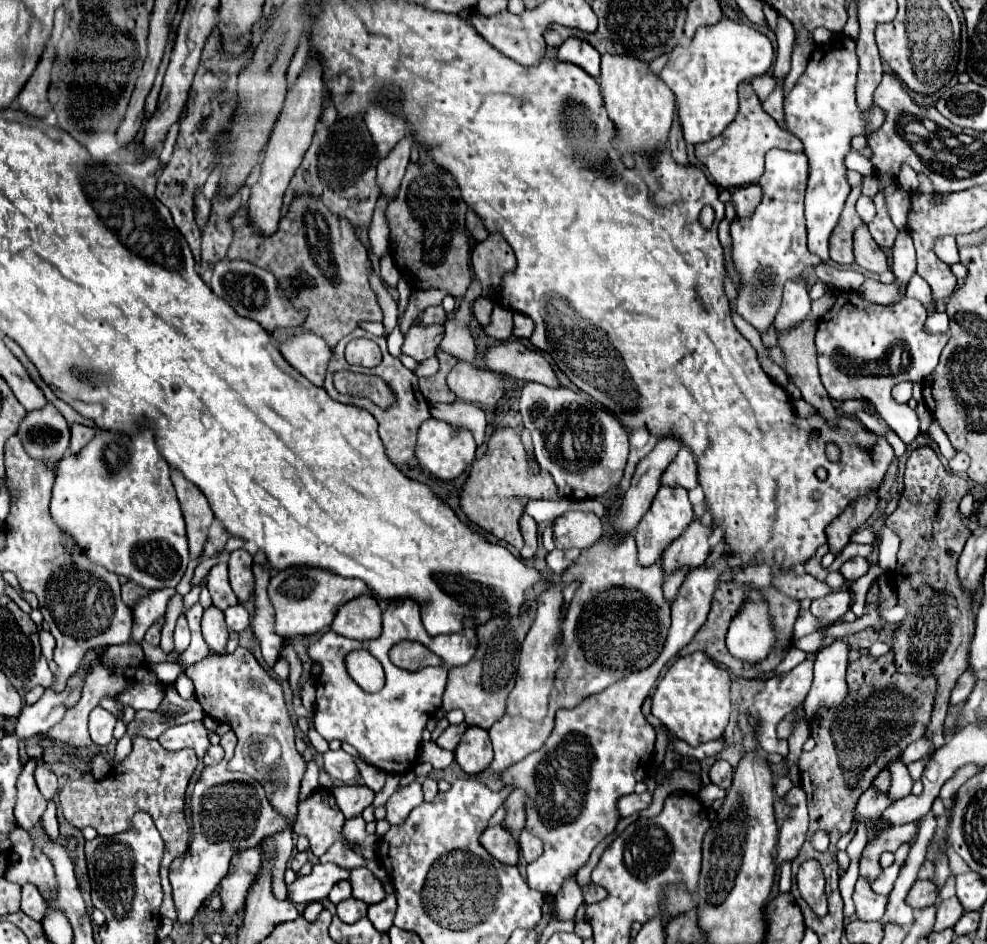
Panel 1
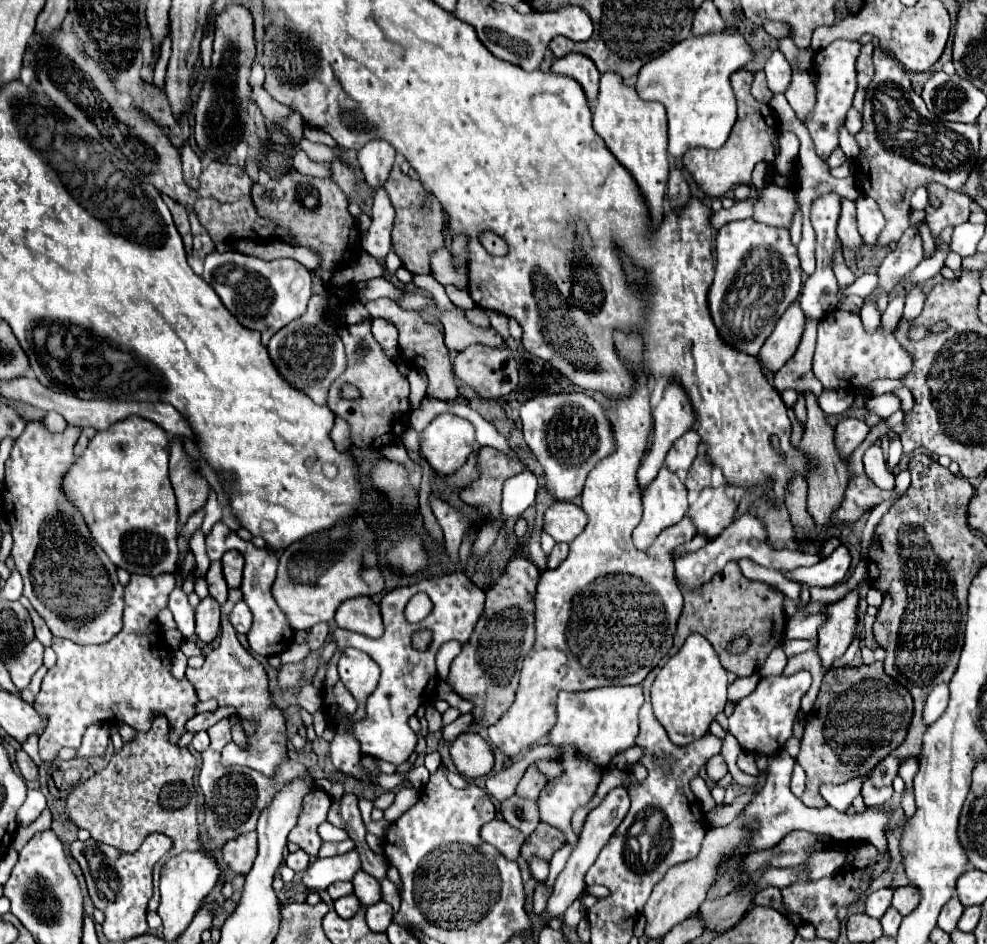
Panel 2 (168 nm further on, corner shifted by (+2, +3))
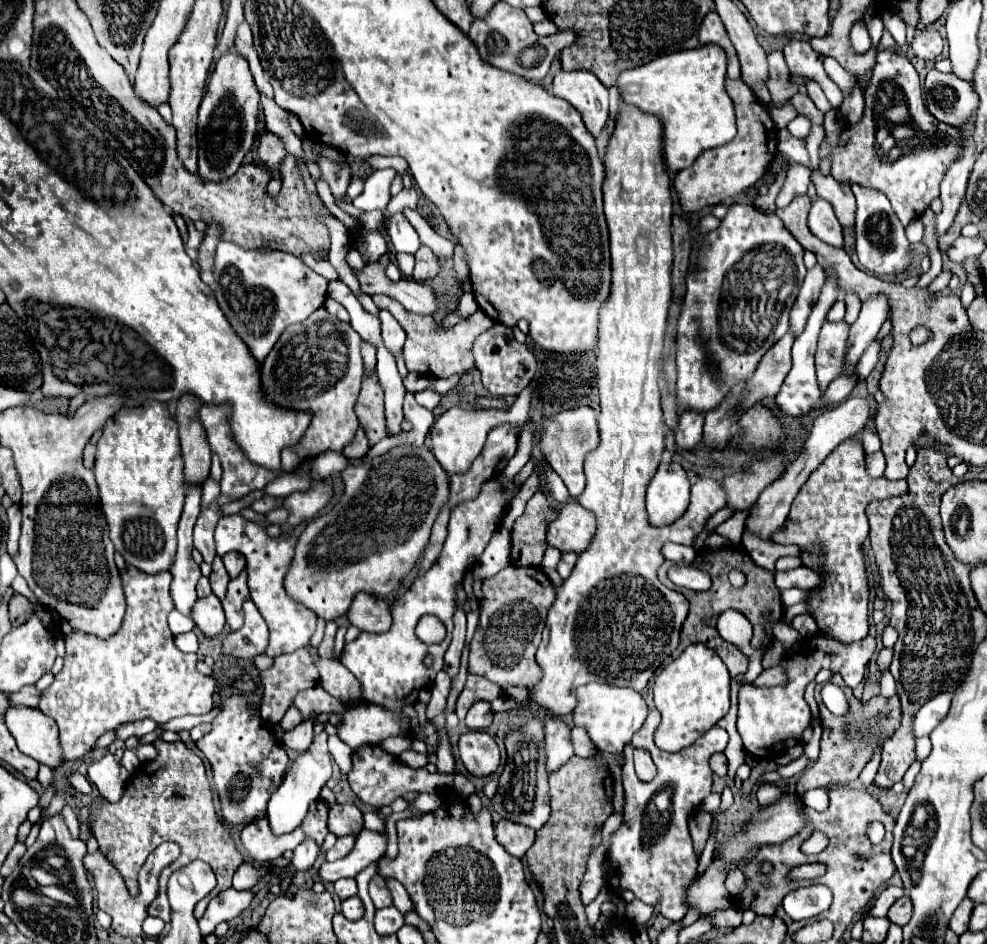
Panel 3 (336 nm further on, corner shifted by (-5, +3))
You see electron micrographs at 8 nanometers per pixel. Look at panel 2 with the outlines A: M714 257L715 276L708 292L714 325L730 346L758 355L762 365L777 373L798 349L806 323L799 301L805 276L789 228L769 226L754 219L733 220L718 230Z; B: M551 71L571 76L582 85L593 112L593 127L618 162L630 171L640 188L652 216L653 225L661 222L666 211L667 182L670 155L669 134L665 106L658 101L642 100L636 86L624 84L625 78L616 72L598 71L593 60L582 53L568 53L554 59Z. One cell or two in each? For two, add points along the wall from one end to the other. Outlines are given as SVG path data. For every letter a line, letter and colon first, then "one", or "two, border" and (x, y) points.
A: two, border (798, 301), (792, 301), (778, 317), (771, 332), (761, 345), (758, 355)
B: two, border (601, 73), (598, 78), (597, 94), (591, 104)

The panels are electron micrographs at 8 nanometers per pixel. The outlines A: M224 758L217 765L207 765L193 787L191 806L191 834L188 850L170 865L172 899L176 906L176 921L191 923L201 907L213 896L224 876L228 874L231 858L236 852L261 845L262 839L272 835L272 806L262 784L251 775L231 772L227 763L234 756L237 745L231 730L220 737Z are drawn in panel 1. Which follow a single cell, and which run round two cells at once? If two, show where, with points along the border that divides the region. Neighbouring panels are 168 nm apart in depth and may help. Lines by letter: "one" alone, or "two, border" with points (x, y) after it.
A: one

